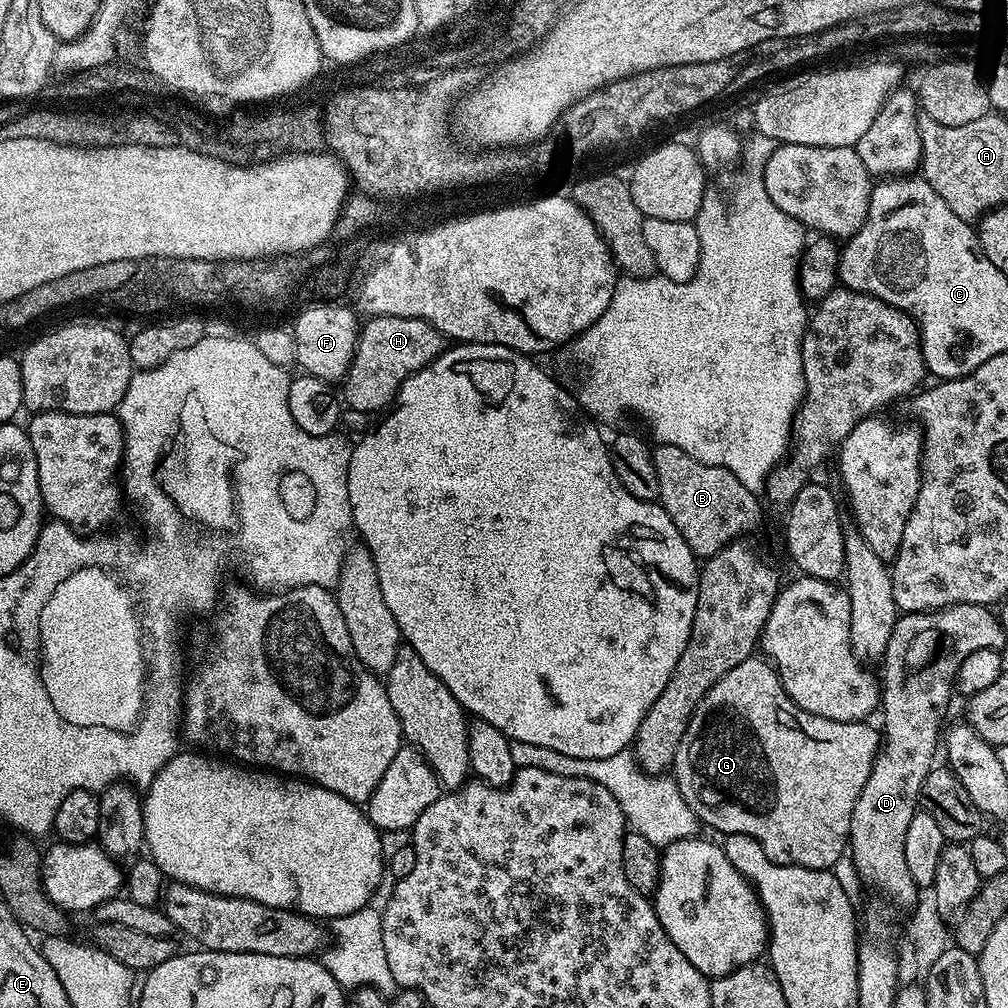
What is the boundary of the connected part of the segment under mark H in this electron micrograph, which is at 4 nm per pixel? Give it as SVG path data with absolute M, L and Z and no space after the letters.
M373 316L363 321L356 337L356 353L342 381L342 400L356 412L387 409L396 399L400 384L418 370L440 357L446 347L445 337L436 328L418 318Z

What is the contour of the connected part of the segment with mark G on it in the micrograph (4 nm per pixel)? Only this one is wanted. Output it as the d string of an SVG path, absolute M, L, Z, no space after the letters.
M753 654L746 662L738 662L730 674L718 678L714 686L698 702L698 706L692 711L692 717L688 719L686 730L682 734L682 742L676 751L676 757L672 760L670 769L682 798L686 798L686 806L694 810L697 821L701 825L709 824L719 834L746 834L752 836L762 846L768 860L775 864L789 864L790 866L802 866L803 868L822 868L825 870L835 869L840 855L845 855L848 848L848 827L854 806L858 802L858 794L862 794L862 786L872 773L872 767L879 756L882 747L882 736L879 731L871 728L868 722L834 722L830 718L818 718L818 714L810 714L802 710L786 694L782 686L780 676L775 667L767 659Z

